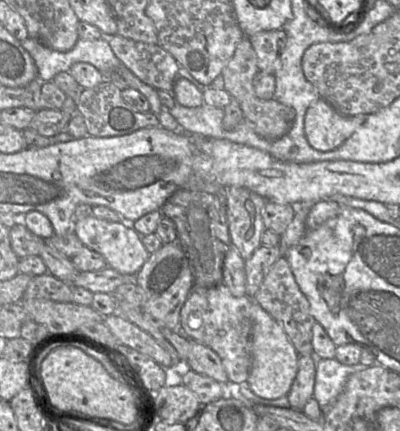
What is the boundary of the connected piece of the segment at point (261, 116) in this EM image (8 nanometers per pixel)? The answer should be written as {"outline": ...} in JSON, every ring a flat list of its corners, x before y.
{"outline":[[244,37,236,46,232,58,221,72,224,80,224,89,238,101,243,112,243,121,246,121,260,137,274,141,290,131,296,112,292,107,286,106,273,98,262,100,256,96,253,88,253,78,257,72,256,52,249,38]]}

